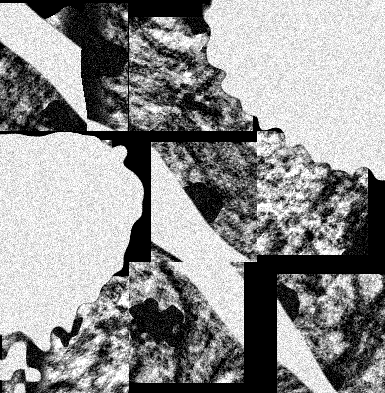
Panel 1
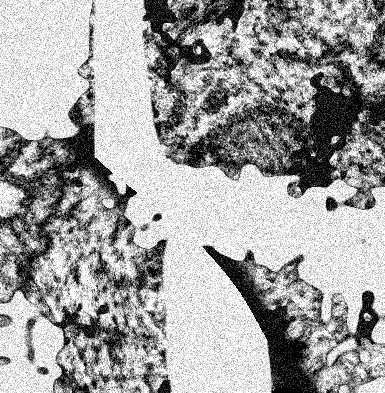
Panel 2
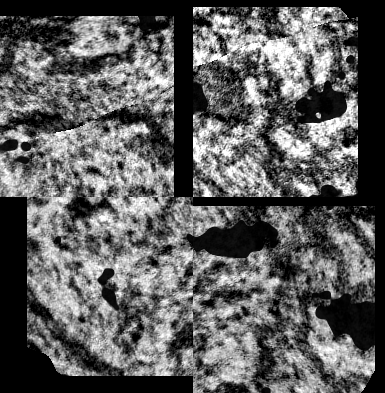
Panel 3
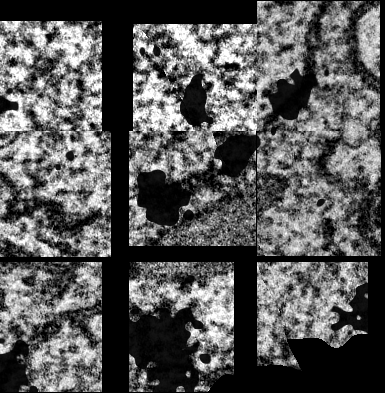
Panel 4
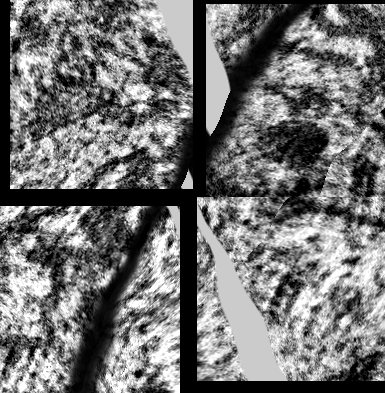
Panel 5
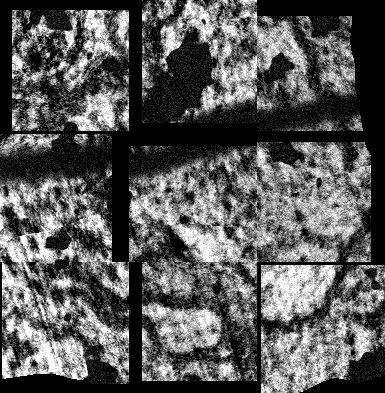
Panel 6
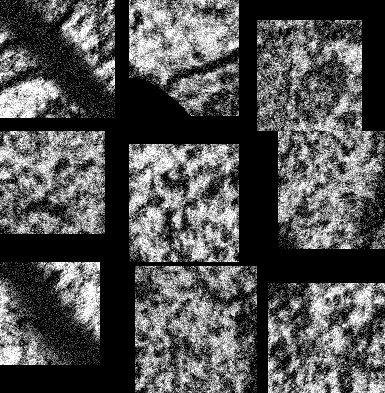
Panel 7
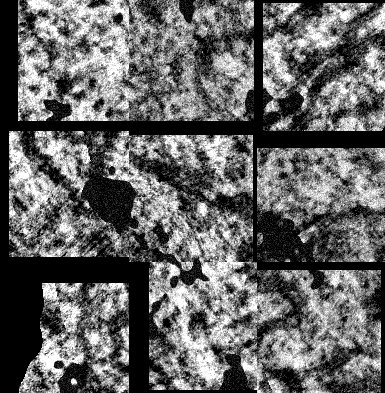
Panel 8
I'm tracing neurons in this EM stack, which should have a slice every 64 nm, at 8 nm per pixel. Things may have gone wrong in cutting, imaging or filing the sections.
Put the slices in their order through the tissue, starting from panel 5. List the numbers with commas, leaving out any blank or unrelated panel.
5, 8, 6, 3, 2, 1, 4, 7

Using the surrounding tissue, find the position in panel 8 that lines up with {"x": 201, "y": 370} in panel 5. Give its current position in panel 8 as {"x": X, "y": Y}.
{"x": 75, "y": 42}

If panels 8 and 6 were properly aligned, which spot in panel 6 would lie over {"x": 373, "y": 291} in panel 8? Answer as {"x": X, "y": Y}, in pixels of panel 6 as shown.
{"x": 20, "y": 197}

